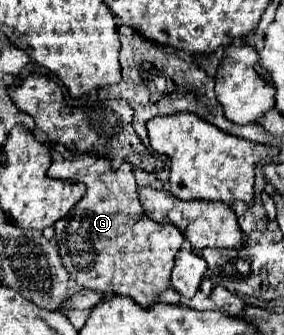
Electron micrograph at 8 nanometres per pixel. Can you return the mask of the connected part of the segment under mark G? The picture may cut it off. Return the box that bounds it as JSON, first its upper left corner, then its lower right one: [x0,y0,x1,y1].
[48,143,184,307]

